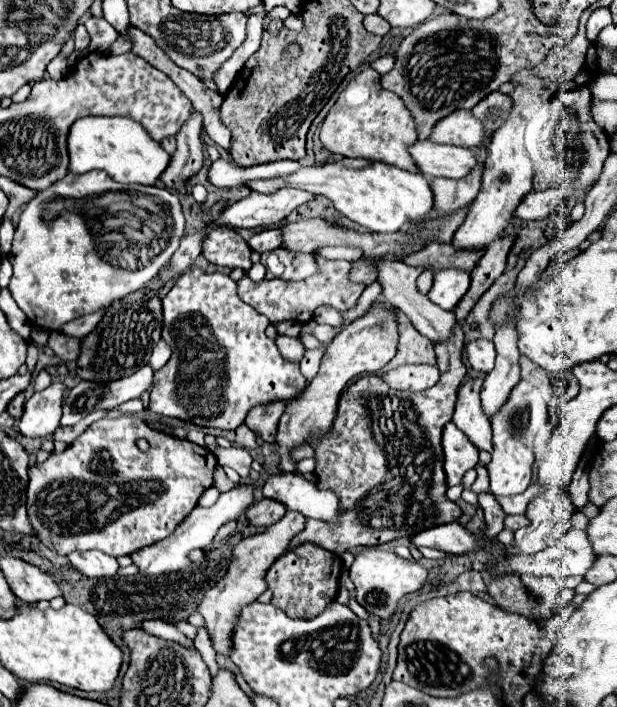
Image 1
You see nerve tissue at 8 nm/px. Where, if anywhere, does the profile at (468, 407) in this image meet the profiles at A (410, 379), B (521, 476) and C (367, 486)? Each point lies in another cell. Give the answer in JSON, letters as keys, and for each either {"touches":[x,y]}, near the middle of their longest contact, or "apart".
{"A":"apart","B":{"touches":[490,435]},"C":{"touches":[456,399]}}

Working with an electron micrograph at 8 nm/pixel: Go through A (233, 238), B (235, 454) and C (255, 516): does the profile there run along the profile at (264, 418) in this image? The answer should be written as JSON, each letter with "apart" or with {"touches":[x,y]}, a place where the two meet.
{"A":"apart","B":"apart","C":"apart"}

